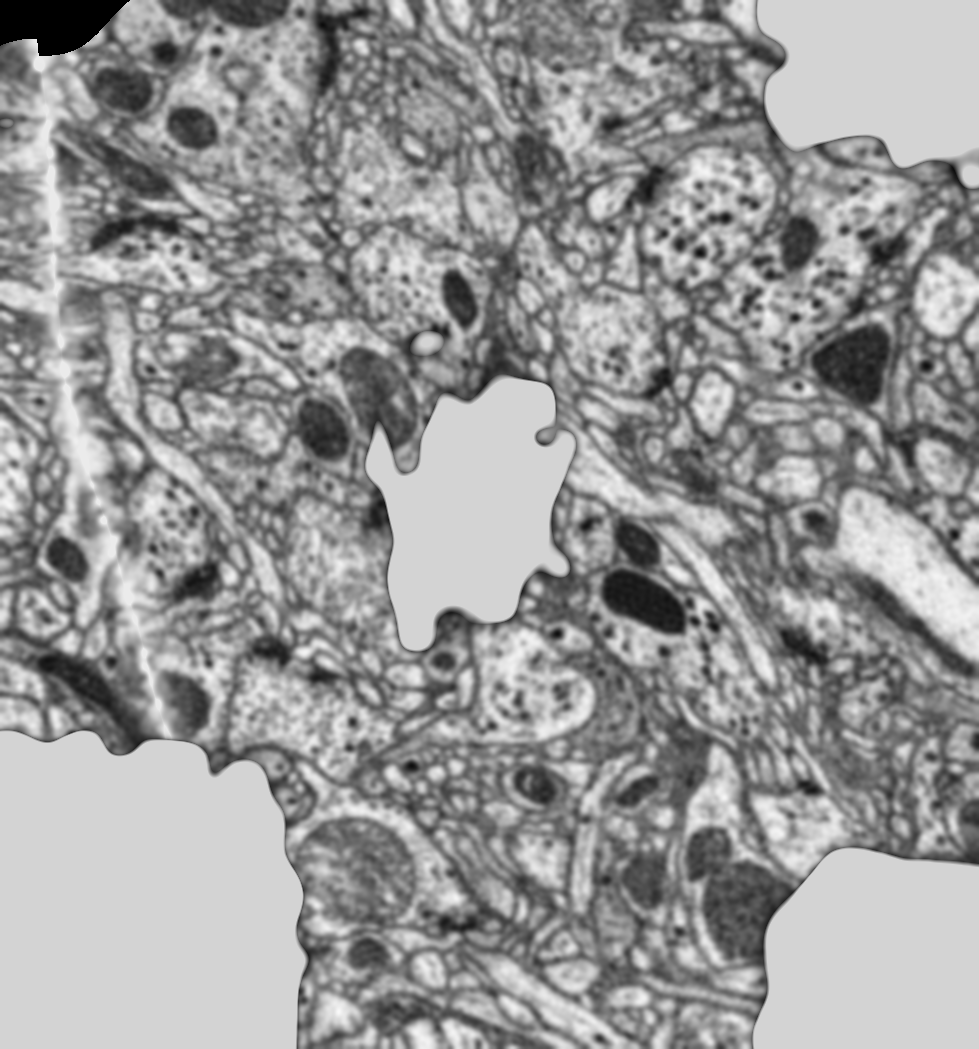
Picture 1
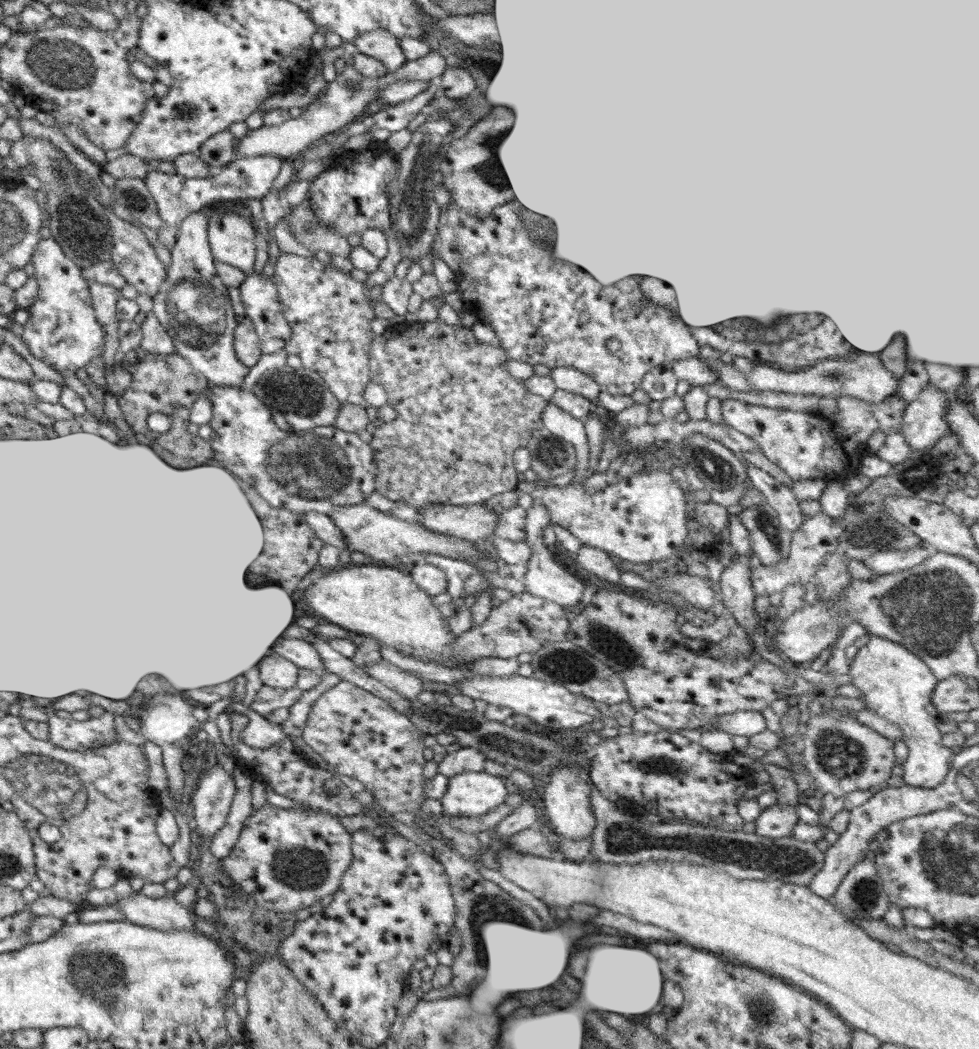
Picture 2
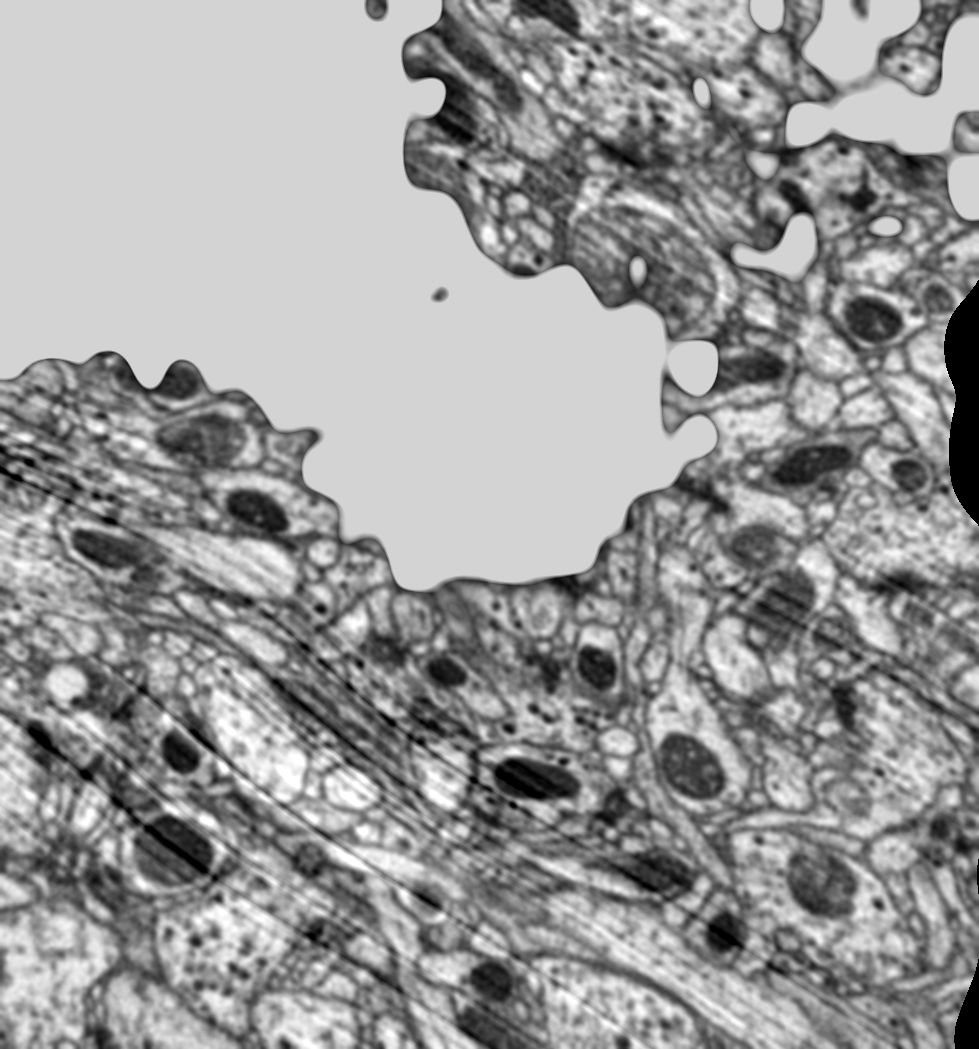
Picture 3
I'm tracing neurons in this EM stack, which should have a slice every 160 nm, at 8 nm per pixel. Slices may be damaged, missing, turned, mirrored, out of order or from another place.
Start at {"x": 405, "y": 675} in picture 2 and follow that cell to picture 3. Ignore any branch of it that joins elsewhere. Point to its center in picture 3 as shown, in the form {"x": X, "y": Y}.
{"x": 263, "y": 648}

